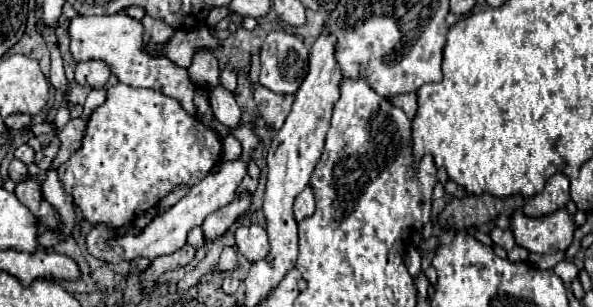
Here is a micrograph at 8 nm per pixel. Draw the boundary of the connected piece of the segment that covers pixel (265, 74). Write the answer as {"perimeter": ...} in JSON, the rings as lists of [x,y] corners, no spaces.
{"perimeter":[[[283,30],[271,32],[261,48],[261,86],[277,94],[295,94],[307,74],[309,50],[303,40]]]}

